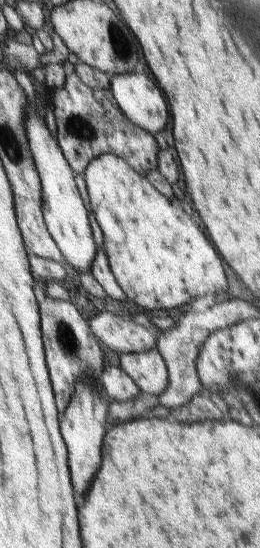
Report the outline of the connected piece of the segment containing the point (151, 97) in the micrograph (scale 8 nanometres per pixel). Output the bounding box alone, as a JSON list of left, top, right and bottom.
[109,72,169,135]

